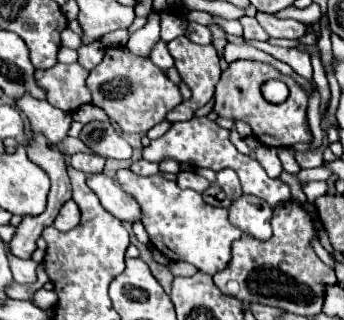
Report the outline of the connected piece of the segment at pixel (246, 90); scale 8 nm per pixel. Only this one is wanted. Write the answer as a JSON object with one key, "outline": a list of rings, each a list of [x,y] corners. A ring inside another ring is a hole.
{"outline":[[[236,60],[228,66],[226,72],[222,72],[220,82],[217,83],[214,92],[214,112],[222,118],[230,120],[246,120],[252,126],[254,136],[264,144],[264,146],[274,146],[274,148],[290,148],[298,142],[312,142],[312,134],[306,122],[306,106],[308,106],[308,94],[306,90],[290,76],[278,72],[272,64],[264,62],[254,62],[254,60]],[[276,78],[284,80],[284,84],[290,88],[290,98],[284,104],[270,104],[264,100],[260,86],[262,82]]]}

